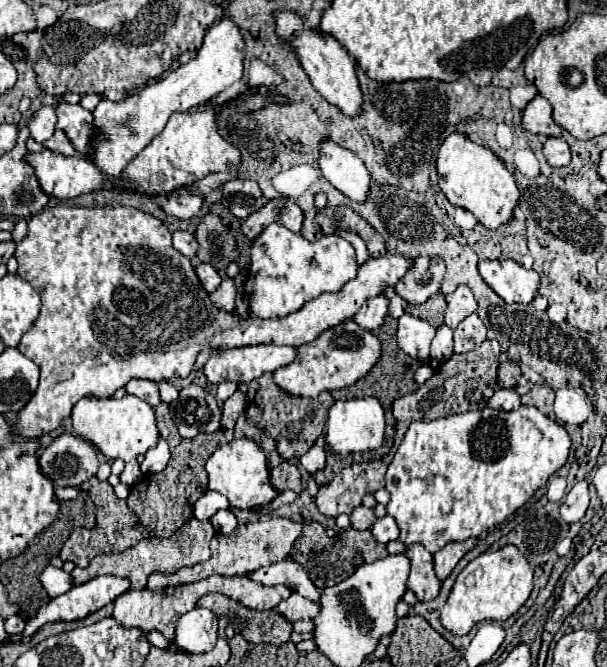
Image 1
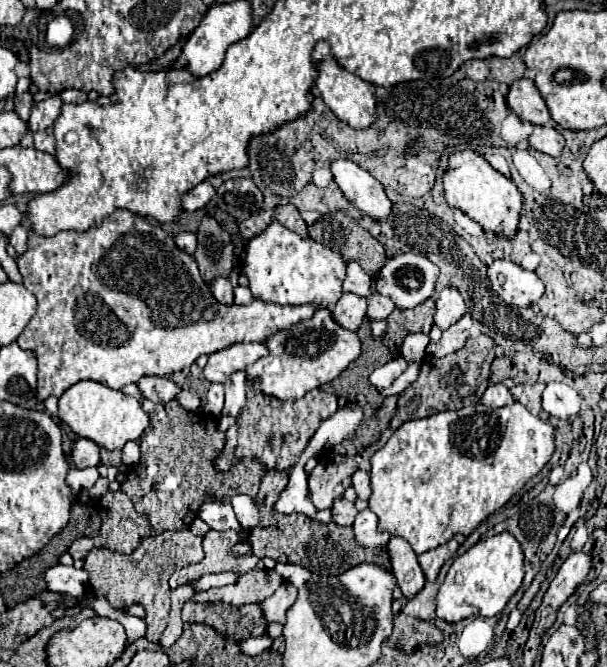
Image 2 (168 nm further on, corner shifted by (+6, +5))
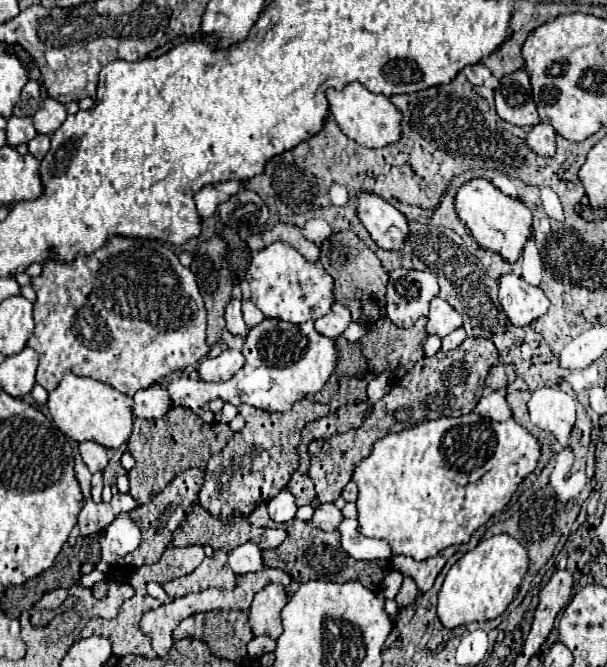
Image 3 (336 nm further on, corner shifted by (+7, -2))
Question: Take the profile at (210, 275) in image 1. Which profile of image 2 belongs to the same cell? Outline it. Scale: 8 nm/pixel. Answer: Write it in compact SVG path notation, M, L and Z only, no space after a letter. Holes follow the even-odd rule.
M215 279L211 283L211 291L219 303L233 305L233 285L229 283L229 279Z

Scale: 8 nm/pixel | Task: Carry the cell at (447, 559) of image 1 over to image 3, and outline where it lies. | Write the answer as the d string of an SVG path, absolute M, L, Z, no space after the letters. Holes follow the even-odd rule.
M438 554L434 558L428 558L428 560L422 560L422 562L416 562L416 560L408 558L408 556L394 556L392 558L394 570L414 578L420 592L426 592L426 590L432 588L434 580L440 574L440 570L444 568L444 564L446 564L446 558L442 554Z

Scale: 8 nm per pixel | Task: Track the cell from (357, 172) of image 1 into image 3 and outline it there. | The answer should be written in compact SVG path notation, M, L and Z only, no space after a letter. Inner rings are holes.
M358 192L358 218L384 250L400 250L408 234L406 216L374 192Z

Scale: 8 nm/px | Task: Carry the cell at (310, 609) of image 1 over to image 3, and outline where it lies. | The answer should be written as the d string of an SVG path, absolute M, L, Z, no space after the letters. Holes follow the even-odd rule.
M270 584L254 596L250 606L250 626L254 636L266 634L270 638L278 638L282 634L280 610L286 606L290 592L282 584Z

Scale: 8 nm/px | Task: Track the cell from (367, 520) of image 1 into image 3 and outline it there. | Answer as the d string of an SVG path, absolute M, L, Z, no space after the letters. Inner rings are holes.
M314 502L314 518L312 518L312 524L324 532L334 532L338 530L340 522L344 520L342 512L334 506L334 504L316 504Z

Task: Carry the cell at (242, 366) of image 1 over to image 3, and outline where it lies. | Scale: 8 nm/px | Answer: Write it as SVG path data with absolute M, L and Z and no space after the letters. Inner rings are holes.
M226 348L226 350L222 350L220 356L216 356L216 358L212 358L212 360L204 358L204 360L200 362L198 372L200 372L200 378L202 378L204 382L226 382L226 380L230 380L232 374L238 372L242 366L244 366L244 356L242 356L242 352L240 352L240 350L230 350L230 348Z

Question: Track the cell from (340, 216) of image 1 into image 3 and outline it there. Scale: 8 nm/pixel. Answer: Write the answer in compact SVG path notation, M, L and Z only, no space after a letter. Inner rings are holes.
M334 232L326 242L320 244L320 264L336 280L336 302L350 308L354 322L372 326L378 318L384 318L384 294L388 284L388 272L382 268L378 256L352 232Z

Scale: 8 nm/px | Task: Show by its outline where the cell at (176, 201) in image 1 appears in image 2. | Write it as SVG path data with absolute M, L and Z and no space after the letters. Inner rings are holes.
M203 181L195 189L191 189L183 195L183 209L185 211L197 211L197 209L205 207L213 195L215 195L215 187L209 181Z

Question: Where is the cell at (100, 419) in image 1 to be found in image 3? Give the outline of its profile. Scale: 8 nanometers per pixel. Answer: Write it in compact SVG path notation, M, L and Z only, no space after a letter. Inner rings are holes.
M70 372L62 378L58 388L48 394L48 410L56 428L60 428L66 436L76 442L92 440L102 444L104 448L120 448L122 444L126 444L132 436L132 424L136 418L132 412L130 396L124 396L122 392L108 388L98 380L80 378Z

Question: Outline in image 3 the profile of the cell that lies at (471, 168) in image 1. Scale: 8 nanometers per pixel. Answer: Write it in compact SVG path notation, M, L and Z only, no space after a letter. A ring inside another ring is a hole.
M472 178L462 184L454 196L454 210L462 222L466 222L468 230L476 238L476 242L492 252L498 252L508 262L516 262L524 242L530 238L532 232L532 214L530 210L512 196L502 194L490 180L486 178Z

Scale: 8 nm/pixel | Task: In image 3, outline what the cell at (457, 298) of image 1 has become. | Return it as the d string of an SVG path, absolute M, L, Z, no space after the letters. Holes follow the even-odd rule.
M434 298L430 302L430 314L428 314L428 334L446 336L452 330L462 326L462 316L442 298Z

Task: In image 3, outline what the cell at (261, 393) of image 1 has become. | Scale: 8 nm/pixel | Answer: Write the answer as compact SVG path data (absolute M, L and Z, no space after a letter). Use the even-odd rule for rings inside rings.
M308 398L296 402L288 412L266 412L248 404L240 404L238 410L246 420L246 426L228 440L220 454L214 454L208 460L204 484L198 494L200 504L214 516L230 516L234 512L250 514L260 500L272 500L288 484L300 464L298 444L302 428L330 412L326 404Z

